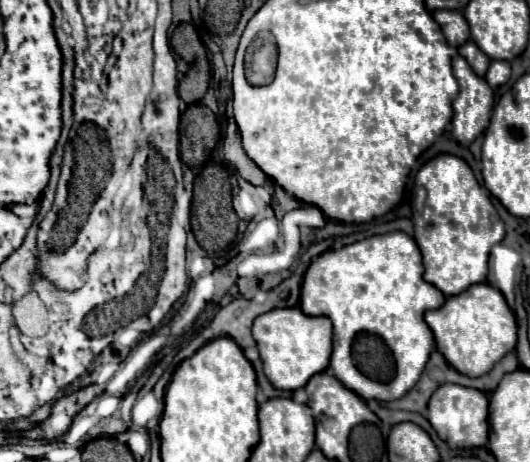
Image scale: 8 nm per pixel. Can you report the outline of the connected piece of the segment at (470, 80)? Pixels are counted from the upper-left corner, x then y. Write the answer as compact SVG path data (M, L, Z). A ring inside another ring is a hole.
M462 56L452 58L452 70L460 86L460 94L454 102L452 136L456 142L468 146L488 128L494 94L492 88L486 86L486 80L476 76Z

